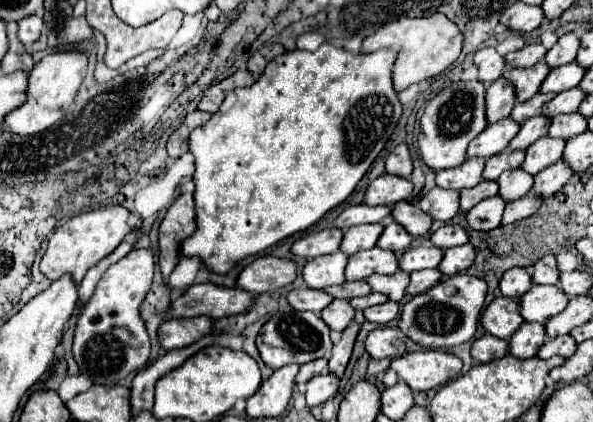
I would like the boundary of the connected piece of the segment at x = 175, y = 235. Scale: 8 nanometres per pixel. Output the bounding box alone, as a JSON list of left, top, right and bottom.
[158,192,196,284]

